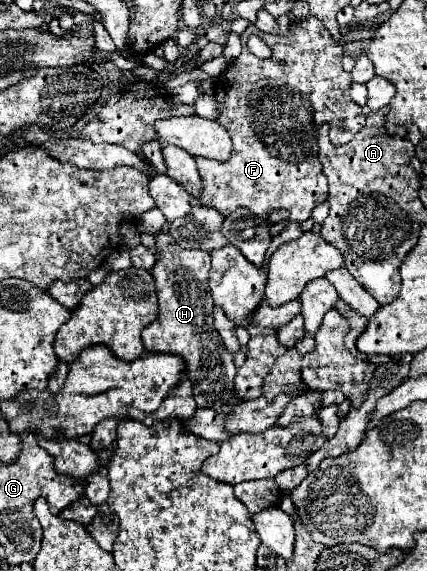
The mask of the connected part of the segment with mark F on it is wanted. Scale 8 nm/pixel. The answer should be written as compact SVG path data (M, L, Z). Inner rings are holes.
M305 17L301 23L290 28L289 35L270 35L257 31L257 27L249 25L247 31L241 35L243 51L233 61L233 67L229 67L229 73L219 79L215 85L215 99L217 99L217 123L221 123L233 141L231 159L227 161L215 161L205 157L195 157L195 165L203 183L203 191L199 195L201 205L217 209L221 215L229 215L235 207L247 207L257 217L261 217L267 225L273 225L269 221L269 213L273 209L287 209L291 223L303 223L309 219L315 205L323 203L327 199L327 179L321 171L321 163L317 159L317 139L319 129L323 123L339 125L343 119L343 135L329 135L333 145L349 143L355 133L363 127L365 117L361 113L361 107L351 101L349 89L351 89L351 75L341 67L343 59L343 47L335 43L329 35L329 31L323 27L321 21L313 17ZM249 35L259 35L263 38L273 55L269 59L259 59L247 49Z

